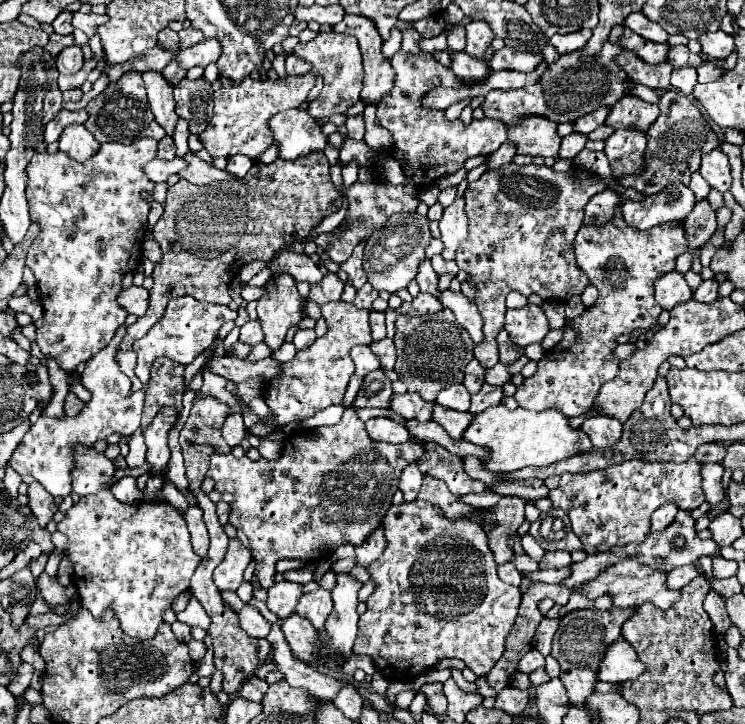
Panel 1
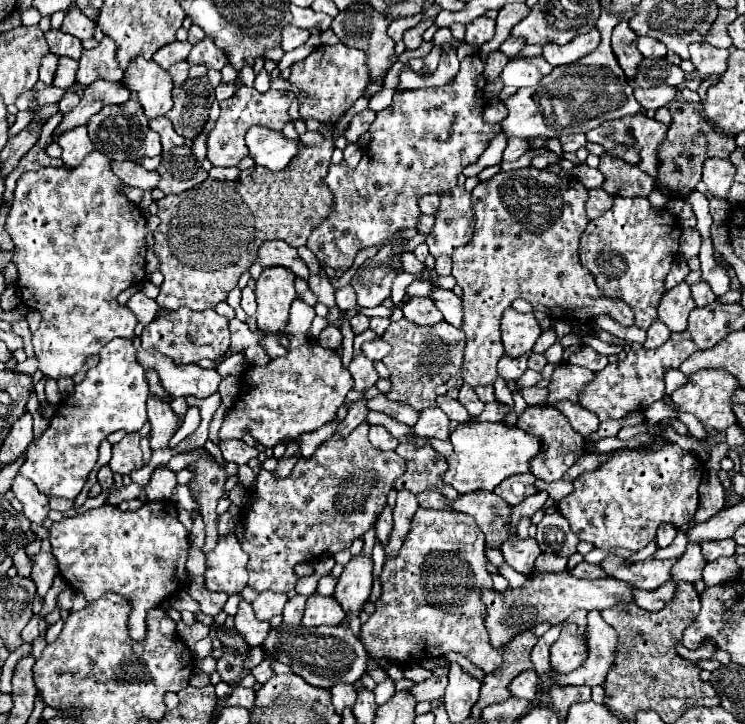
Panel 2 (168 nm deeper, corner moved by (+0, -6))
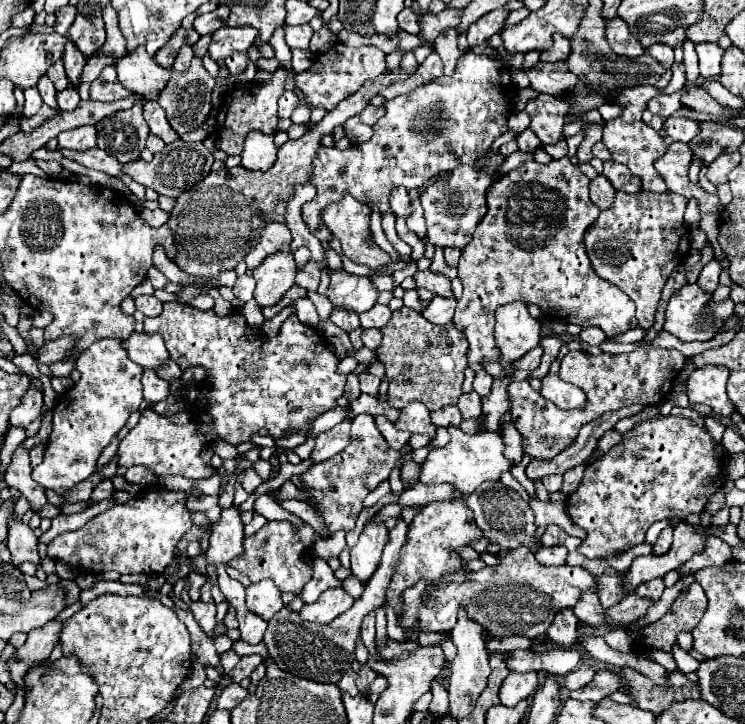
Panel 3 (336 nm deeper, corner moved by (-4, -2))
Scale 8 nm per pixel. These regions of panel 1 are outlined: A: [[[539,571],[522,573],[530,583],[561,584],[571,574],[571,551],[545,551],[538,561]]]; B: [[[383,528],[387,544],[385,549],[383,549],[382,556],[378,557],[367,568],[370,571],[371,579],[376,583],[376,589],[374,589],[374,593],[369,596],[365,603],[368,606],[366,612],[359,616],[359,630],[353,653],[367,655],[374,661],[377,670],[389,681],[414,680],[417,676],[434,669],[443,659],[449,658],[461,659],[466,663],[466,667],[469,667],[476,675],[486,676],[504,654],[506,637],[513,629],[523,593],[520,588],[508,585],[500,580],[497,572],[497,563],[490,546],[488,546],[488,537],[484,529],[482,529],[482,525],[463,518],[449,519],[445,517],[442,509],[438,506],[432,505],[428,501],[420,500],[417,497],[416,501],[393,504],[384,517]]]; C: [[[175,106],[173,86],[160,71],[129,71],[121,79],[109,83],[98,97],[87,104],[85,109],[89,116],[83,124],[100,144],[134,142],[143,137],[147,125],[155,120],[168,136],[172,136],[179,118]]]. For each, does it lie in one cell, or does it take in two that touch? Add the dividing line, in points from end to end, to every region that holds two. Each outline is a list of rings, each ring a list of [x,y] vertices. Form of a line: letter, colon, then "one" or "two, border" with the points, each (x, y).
A: two, border (572, 564), (570, 563), (558, 569), (539, 570)
B: one
C: two, border (141, 72), (147, 102), (154, 120)

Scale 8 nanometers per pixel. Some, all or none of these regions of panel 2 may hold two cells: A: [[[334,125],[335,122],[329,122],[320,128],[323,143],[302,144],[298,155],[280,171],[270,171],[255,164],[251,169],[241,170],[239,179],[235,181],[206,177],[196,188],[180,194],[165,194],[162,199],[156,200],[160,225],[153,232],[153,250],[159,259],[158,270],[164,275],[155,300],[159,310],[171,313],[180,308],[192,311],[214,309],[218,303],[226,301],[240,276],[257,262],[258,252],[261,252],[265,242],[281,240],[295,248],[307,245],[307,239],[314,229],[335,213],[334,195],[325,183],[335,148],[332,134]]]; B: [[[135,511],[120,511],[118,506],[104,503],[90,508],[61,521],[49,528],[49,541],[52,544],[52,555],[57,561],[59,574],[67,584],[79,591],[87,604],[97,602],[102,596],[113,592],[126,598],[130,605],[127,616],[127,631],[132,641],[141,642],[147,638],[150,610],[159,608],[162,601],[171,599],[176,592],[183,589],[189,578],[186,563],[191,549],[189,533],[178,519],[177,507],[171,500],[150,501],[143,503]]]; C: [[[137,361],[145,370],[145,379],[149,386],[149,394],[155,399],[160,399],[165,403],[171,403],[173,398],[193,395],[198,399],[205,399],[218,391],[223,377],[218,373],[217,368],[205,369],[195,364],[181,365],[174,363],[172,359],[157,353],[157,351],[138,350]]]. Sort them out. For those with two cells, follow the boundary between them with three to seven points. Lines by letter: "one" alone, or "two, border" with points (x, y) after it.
A: one
B: one
C: two, border (144, 369), (152, 368), (157, 373), (160, 383), (172, 398)

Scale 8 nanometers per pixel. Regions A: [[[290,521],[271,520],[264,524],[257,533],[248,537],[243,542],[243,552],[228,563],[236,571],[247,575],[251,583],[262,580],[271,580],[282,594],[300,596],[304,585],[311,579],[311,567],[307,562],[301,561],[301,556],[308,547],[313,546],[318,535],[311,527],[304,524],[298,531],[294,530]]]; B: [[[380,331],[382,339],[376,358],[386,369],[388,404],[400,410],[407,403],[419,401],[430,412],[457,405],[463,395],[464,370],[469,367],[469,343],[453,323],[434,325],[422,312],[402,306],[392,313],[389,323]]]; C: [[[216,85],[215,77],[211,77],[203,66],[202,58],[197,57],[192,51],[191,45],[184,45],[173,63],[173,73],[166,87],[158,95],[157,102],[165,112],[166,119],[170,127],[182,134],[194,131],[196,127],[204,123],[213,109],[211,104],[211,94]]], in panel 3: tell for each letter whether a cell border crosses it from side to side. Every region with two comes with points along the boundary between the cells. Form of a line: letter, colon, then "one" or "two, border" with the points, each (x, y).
A: one
B: one
C: two, border (194, 54), (185, 70), (182, 72), (173, 71)

